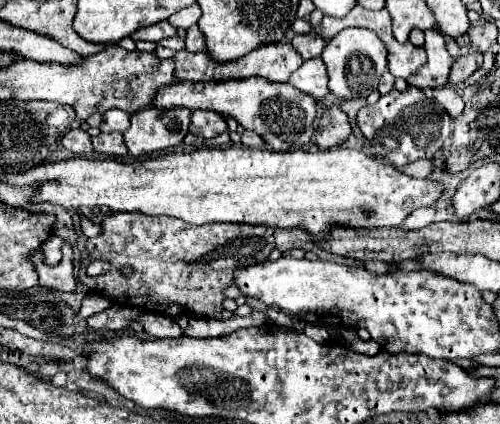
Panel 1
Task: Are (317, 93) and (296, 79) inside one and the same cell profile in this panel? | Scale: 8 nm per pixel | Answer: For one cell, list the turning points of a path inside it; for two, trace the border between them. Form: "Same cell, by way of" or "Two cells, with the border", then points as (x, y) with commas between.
Same cell, by way of (306, 83)

